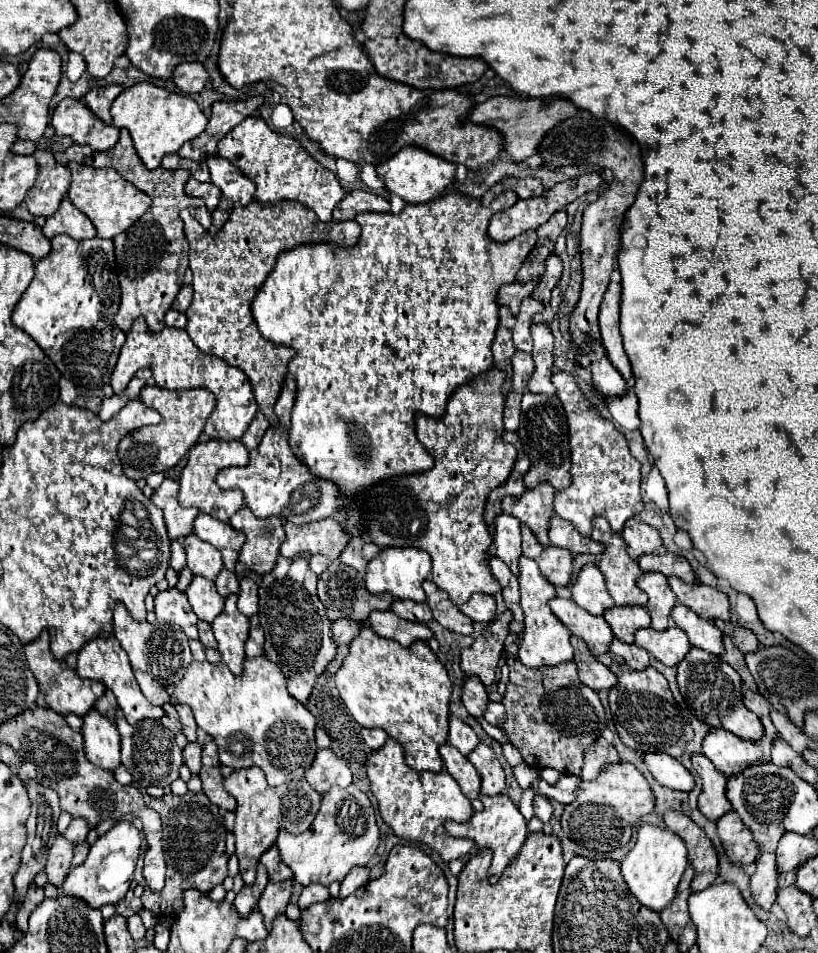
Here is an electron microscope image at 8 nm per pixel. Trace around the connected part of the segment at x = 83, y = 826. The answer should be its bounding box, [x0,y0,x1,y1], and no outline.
[64,818,90,844]

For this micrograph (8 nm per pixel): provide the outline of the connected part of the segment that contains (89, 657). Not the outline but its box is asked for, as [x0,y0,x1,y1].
[76,636,164,724]

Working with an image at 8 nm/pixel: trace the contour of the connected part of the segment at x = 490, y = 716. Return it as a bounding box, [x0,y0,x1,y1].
[484,702,506,726]

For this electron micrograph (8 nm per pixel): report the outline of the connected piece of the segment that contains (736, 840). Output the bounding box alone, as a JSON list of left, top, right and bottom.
[716,812,760,868]

